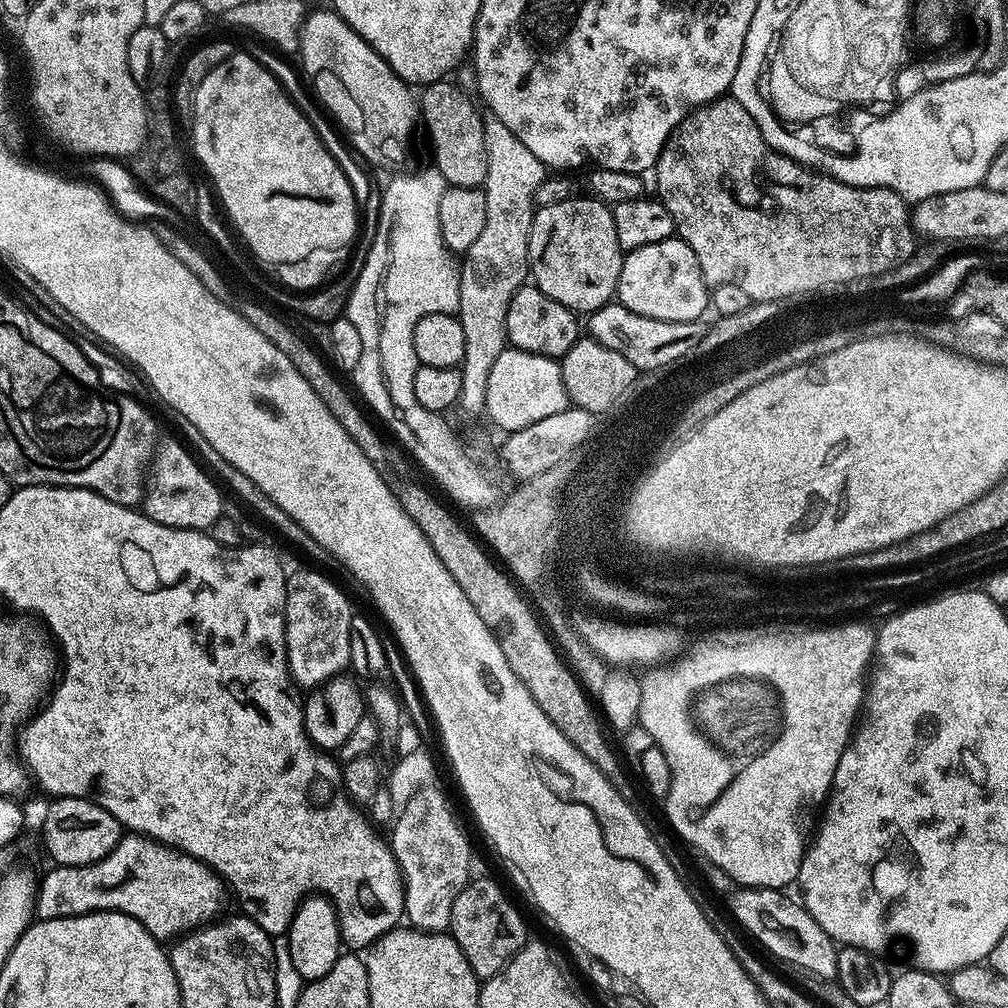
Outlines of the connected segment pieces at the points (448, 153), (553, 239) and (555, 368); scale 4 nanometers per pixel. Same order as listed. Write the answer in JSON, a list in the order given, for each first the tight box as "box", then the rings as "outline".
[{"box":[418,79,486,188],"outline":[[[447,79],[436,81],[423,89],[418,96],[418,116],[422,128],[428,131],[432,143],[432,160],[445,185],[454,188],[480,188],[486,178],[486,142],[484,141],[484,116],[476,104],[456,84]]]},{"box":[528,198,626,314],"outline":[[[569,198],[537,207],[528,235],[531,283],[577,314],[597,312],[615,297],[626,255],[618,242],[618,230],[614,230],[612,208],[600,199],[587,199]]]},{"box":[484,347,570,433],"outline":[[[505,347],[490,370],[490,382],[486,386],[484,412],[493,420],[491,423],[505,433],[517,432],[533,424],[550,418],[568,407],[570,401],[560,373],[560,365],[551,356],[539,356],[533,352],[523,352],[521,348]]]}]

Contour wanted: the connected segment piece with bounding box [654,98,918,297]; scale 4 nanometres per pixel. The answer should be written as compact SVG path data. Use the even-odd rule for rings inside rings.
M721 98L690 113L674 129L671 138L665 142L662 154L656 160L654 175L656 175L657 192L655 195L660 203L666 206L666 210L670 210L670 218L674 218L674 226L676 227L675 235L682 242L686 242L686 246L690 246L690 250L694 250L694 258L698 258L698 266L702 270L704 281L709 286L717 284L743 285L747 288L747 292L752 293L752 296L782 296L784 293L797 292L803 288L815 288L817 284L845 280L852 276L864 275L867 272L889 272L892 264L898 267L918 251L918 244L916 244L918 236L914 231L912 212L903 196L890 191L889 188L855 188L849 184L843 184L840 180L835 180L832 176L817 169L809 168L807 164L799 164L798 161L791 160L783 152L778 152L768 145L762 130L758 130L758 122L754 122L754 118L750 118L746 106L742 106L742 102L731 98Z

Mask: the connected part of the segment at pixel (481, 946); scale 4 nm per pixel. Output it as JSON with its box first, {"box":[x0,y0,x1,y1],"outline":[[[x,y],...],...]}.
{"box":[450,879,529,982],"outline":[[[469,879],[468,885],[461,890],[458,898],[454,898],[454,906],[450,914],[450,935],[458,942],[466,962],[470,964],[470,970],[476,975],[476,979],[483,982],[491,976],[498,976],[505,966],[518,954],[518,950],[529,943],[528,928],[520,917],[520,912],[508,901],[508,896],[492,880]]]}

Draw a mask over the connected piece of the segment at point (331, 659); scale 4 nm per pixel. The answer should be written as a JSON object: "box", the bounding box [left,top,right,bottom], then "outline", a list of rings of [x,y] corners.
{"box":[284,570,354,690],"outline":[[[298,570],[286,578],[284,611],[288,670],[297,687],[314,690],[328,679],[343,673],[350,665],[350,626],[354,609],[345,594],[325,573]]]}

